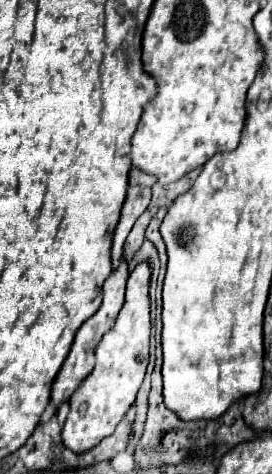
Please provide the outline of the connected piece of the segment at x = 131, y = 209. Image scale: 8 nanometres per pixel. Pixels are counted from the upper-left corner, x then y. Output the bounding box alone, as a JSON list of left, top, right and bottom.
[111,186,151,268]

